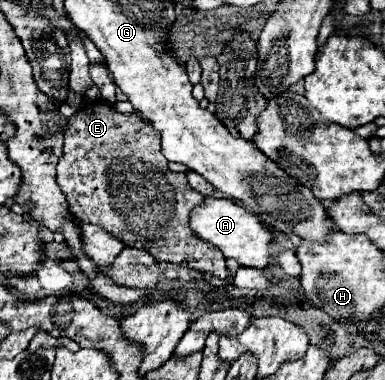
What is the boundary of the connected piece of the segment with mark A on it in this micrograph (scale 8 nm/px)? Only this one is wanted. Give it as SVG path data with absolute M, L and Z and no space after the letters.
M206 196L202 204L198 204L198 208L190 212L190 228L200 240L210 242L224 254L224 258L236 260L240 266L264 268L272 264L270 252L268 252L268 242L272 240L272 234L268 232L268 228L264 228L254 214L246 212L240 204L228 198Z

